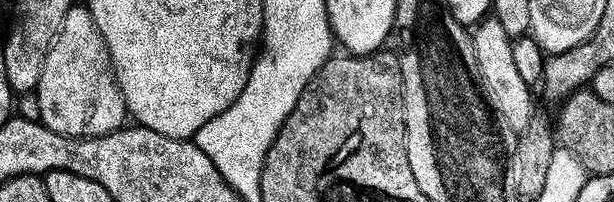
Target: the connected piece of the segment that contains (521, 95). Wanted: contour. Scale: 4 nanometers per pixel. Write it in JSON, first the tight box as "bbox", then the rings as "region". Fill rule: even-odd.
{"bbox":[472,16,538,131],"region":[[[495,16],[485,17],[484,21],[475,27],[472,39],[474,56],[478,56],[478,81],[484,92],[484,99],[496,111],[501,122],[513,131],[525,130],[538,108],[532,103],[533,87],[522,80],[517,66],[514,65],[511,51],[513,39],[508,37],[508,33],[502,28],[502,24],[498,24]]]}

